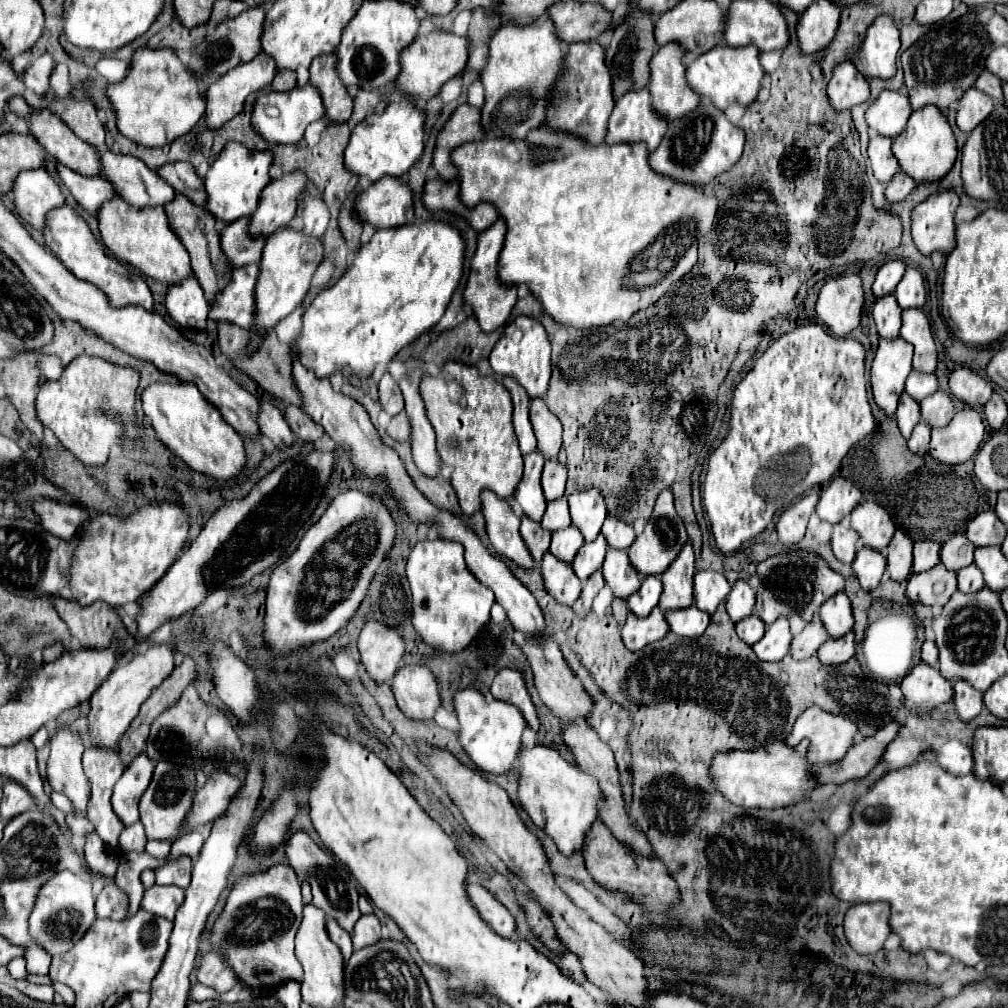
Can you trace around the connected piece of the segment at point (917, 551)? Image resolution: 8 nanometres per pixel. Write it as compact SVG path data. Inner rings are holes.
M919 541L913 547L913 573L927 571L939 563L941 545L935 541Z

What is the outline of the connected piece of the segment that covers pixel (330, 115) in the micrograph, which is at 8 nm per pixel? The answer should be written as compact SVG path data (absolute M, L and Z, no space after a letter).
M335 53L313 59L309 73L309 83L321 93L325 117L331 123L345 123L351 117L353 101L335 73Z

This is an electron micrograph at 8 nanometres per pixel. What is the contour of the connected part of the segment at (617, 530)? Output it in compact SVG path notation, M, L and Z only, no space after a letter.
M607 517L605 523L603 523L601 533L607 541L607 547L611 547L611 549L629 549L631 543L635 541L633 527L623 523L617 517Z

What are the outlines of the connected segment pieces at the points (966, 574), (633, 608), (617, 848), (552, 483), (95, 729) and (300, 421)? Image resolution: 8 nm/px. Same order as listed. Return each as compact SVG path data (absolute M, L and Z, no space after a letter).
M969 565L961 571L957 571L957 589L963 591L963 593L975 593L975 591L981 591L983 589L983 573L975 567L975 565Z
M655 575L645 577L641 589L627 599L629 611L637 617L647 617L651 613L651 609L659 603L661 589L663 589L663 585L661 585L659 577L655 577Z
M595 821L591 825L591 831L587 833L587 843L583 843L583 859L585 867L591 873L591 877L609 891L625 891L633 899L641 901L645 909L649 911L665 911L671 903L679 899L677 883L671 879L671 875L659 871L657 861L645 861L645 857L635 855L625 843L619 843L611 831L607 831L607 825L603 821Z
M545 461L541 473L541 487L543 487L545 501L559 499L565 491L565 481L567 481L567 467L561 465L559 461Z
M157 645L139 655L125 655L115 665L115 671L101 683L101 687L91 695L91 711L89 711L89 745L95 749L117 747L121 735L127 731L131 721L137 717L141 703L151 695L159 683L171 675L173 671L173 647Z
M289 405L285 411L285 421L291 427L291 431L295 433L295 437L299 437L301 441L317 441L323 435L323 427L319 427L305 411L299 411L299 407Z

